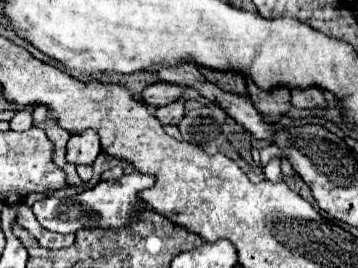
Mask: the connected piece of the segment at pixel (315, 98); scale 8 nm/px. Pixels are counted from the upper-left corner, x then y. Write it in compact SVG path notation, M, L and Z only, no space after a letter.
M317 86L297 88L297 90L291 90L291 104L295 108L323 108L325 98Z

